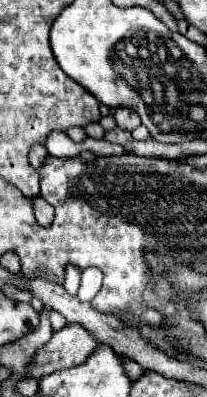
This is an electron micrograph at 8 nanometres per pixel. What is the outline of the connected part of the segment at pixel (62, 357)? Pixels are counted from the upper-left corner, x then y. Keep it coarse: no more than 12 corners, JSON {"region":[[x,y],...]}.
{"region":[[67,324],[41,346],[23,378],[43,376],[87,360],[97,340]]}

